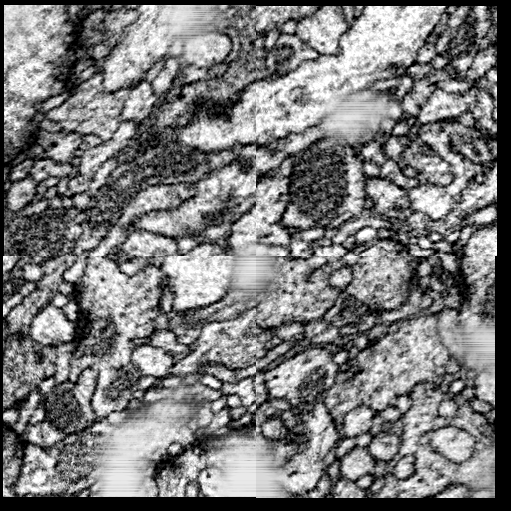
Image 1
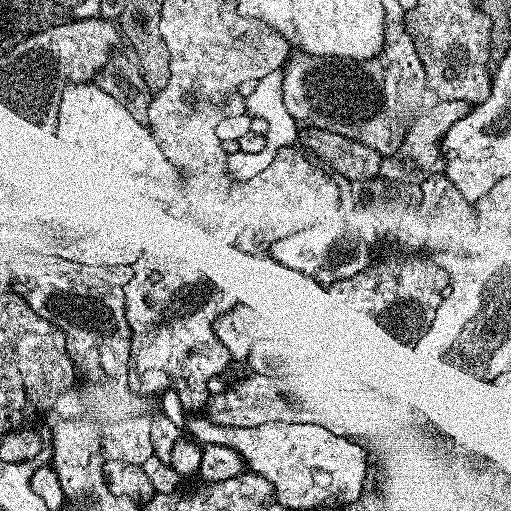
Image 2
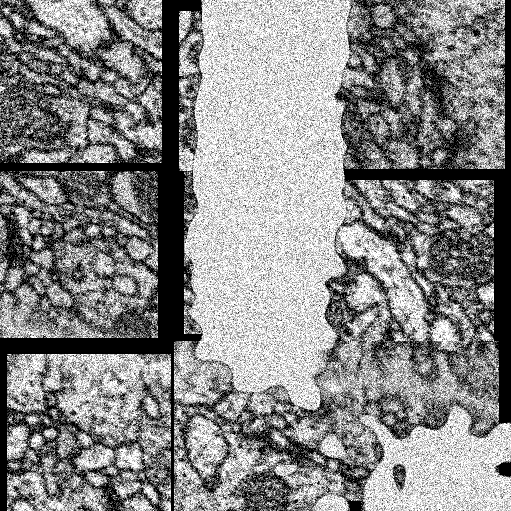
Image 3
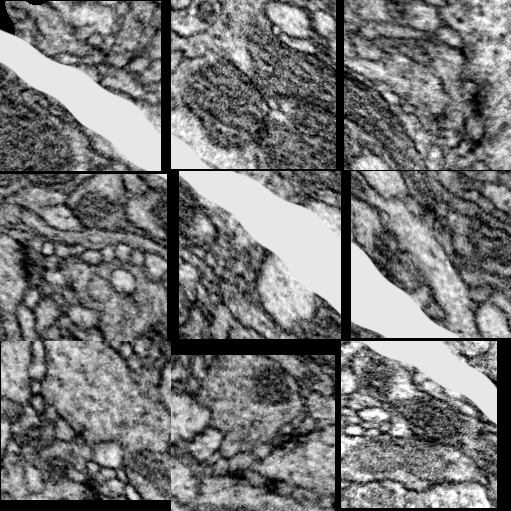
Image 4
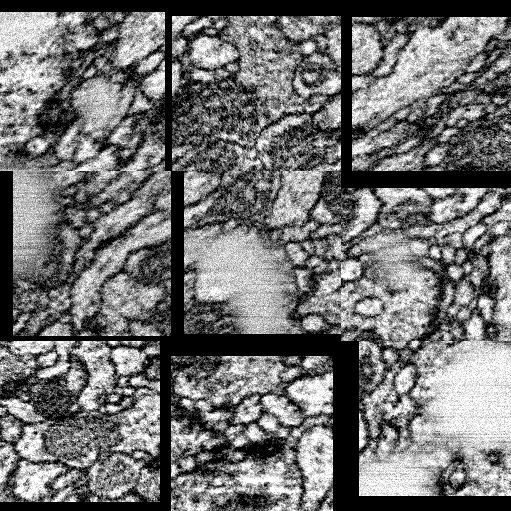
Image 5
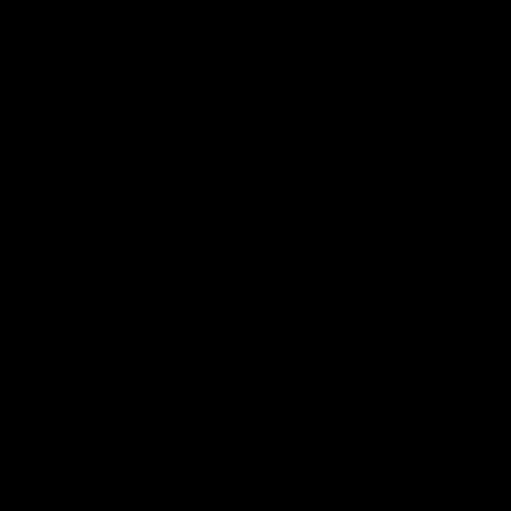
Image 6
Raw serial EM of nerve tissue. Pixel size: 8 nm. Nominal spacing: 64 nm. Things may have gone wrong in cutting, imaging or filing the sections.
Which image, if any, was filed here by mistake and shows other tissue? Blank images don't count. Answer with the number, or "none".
2

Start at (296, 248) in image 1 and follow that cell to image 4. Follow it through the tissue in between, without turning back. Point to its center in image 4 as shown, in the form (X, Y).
(186, 277)

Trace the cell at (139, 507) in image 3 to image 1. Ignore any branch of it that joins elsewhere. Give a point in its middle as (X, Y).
(355, 463)

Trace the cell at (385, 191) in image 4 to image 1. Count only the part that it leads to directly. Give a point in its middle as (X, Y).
(159, 197)

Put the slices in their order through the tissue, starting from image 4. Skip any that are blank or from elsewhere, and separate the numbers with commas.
4, 3, 5, 1

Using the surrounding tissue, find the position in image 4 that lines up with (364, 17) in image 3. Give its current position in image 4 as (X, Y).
(393, 15)

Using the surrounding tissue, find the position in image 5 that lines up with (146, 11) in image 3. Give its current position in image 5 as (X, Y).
(363, 54)

